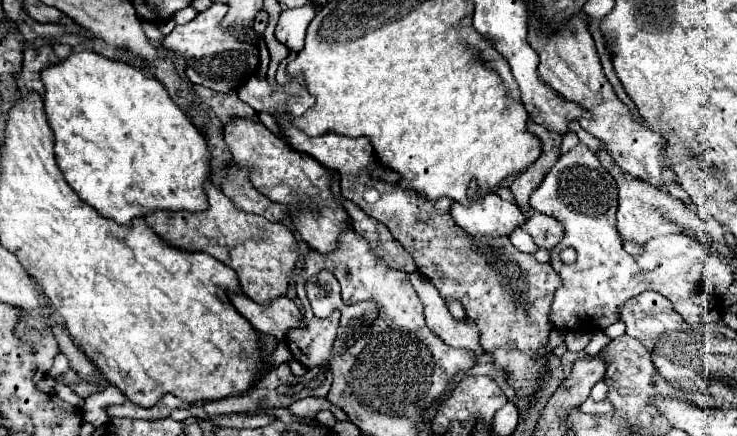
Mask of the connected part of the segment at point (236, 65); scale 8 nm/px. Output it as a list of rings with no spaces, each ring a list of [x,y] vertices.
[[[211,4],[205,12],[199,12],[189,24],[175,26],[173,32],[167,34],[161,42],[163,50],[171,50],[187,58],[185,76],[193,84],[207,86],[215,92],[237,90],[239,84],[243,84],[247,76],[253,74],[255,68],[259,66],[259,50],[247,42],[239,42],[237,40],[239,30],[219,28],[225,14],[227,14],[225,4]]]

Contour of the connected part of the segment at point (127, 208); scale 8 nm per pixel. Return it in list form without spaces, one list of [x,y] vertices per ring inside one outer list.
[[[77,52],[77,54],[71,54],[61,64],[45,68],[41,72],[41,78],[43,78],[43,84],[45,84],[45,114],[47,114],[49,126],[51,126],[53,134],[55,134],[55,156],[57,156],[57,164],[59,164],[61,172],[65,174],[65,180],[69,182],[69,186],[79,194],[79,198],[85,200],[89,206],[93,206],[101,216],[105,216],[105,218],[109,218],[109,220],[113,220],[117,224],[131,226],[131,222],[135,218],[145,218],[147,214],[157,212],[157,210],[201,212],[201,210],[207,210],[209,208],[207,194],[203,190],[203,184],[209,180],[209,174],[211,174],[207,140],[193,126],[193,122],[189,120],[189,116],[171,100],[169,92],[165,90],[165,86],[161,82],[157,82],[153,76],[147,76],[141,68],[135,68],[131,64],[125,64],[125,62],[109,60],[109,58],[99,56],[95,52]]]

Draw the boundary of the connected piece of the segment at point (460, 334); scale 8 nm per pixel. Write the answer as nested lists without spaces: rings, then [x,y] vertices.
[[[415,272],[407,276],[425,306],[425,320],[427,320],[429,330],[449,346],[467,348],[477,354],[485,354],[485,350],[479,344],[475,326],[469,320],[461,320],[461,322],[453,320],[447,306],[439,300],[439,292],[435,292],[435,288],[427,284],[427,280],[421,280],[421,276],[415,276]]]

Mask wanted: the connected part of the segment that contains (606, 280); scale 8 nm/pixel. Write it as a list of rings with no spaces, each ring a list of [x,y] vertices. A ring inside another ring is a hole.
[[[577,144],[569,154],[563,154],[555,162],[553,170],[533,192],[529,204],[535,212],[553,216],[565,226],[565,238],[561,246],[551,250],[551,264],[563,280],[563,286],[559,286],[555,292],[551,306],[551,322],[557,330],[605,330],[619,320],[617,310],[631,296],[637,296],[645,290],[659,292],[671,300],[673,310],[681,314],[687,324],[709,324],[721,320],[719,310],[711,308],[699,284],[703,262],[707,258],[703,244],[691,240],[689,236],[667,236],[651,239],[638,256],[629,255],[623,250],[619,232],[615,228],[617,182],[585,144]],[[565,248],[575,248],[577,252],[577,262],[573,266],[563,264],[559,258]]]

